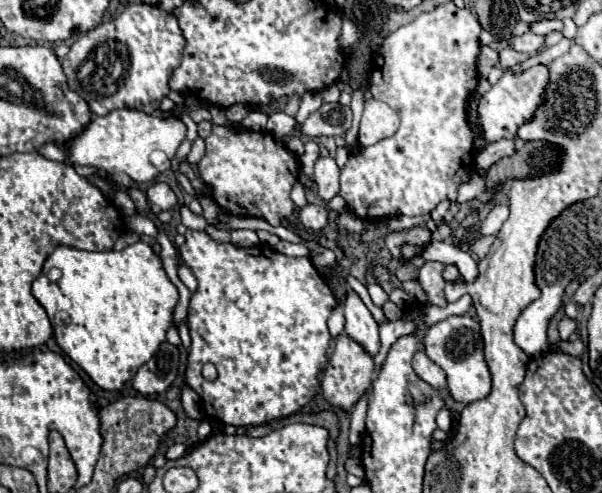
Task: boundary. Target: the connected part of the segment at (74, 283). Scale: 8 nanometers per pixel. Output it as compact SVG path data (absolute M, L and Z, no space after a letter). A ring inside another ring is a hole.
M146 241L128 245L122 251L104 253L58 245L54 253L46 259L40 277L32 283L32 295L48 313L60 349L74 363L78 363L98 387L106 391L120 391L136 375L136 371L156 353L160 343L166 341L166 331L172 325L172 311L178 303L178 289L166 277L160 257ZM52 267L62 271L62 277L54 283L48 279L48 271Z

